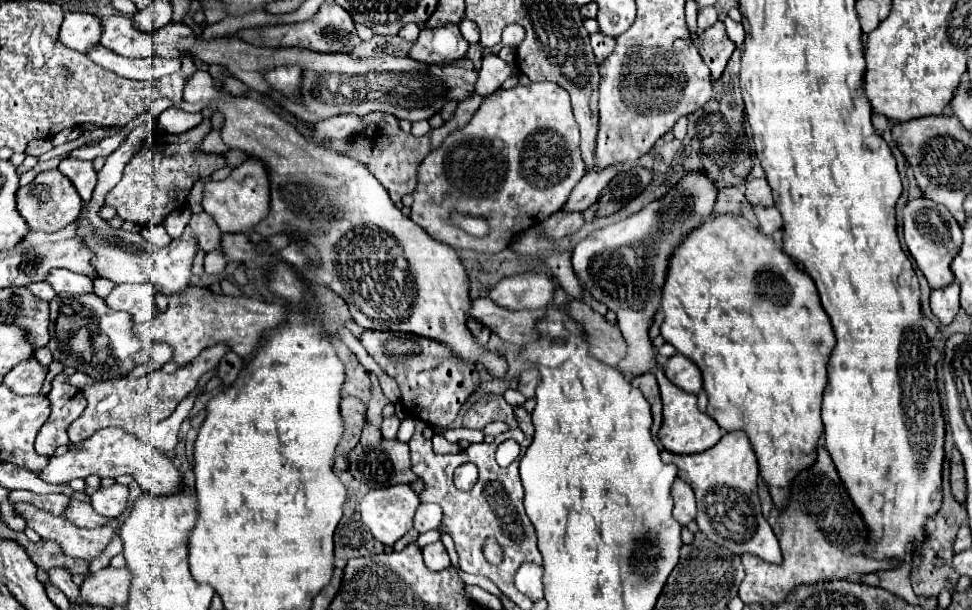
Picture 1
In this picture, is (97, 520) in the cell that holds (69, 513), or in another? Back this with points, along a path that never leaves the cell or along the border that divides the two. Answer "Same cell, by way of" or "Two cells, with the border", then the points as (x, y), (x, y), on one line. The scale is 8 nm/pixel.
Same cell, by way of (83, 517)

